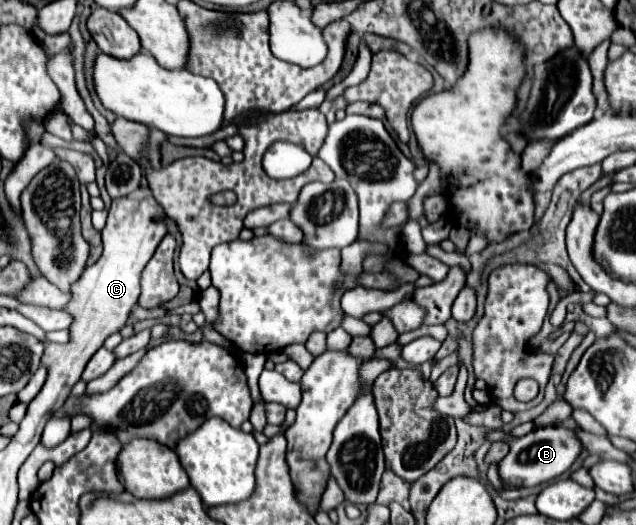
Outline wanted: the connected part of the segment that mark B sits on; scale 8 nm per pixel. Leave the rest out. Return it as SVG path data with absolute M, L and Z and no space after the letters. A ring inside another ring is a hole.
M538 427L524 437L512 439L508 455L498 463L498 475L512 487L536 487L566 473L580 457L580 439L574 429Z

